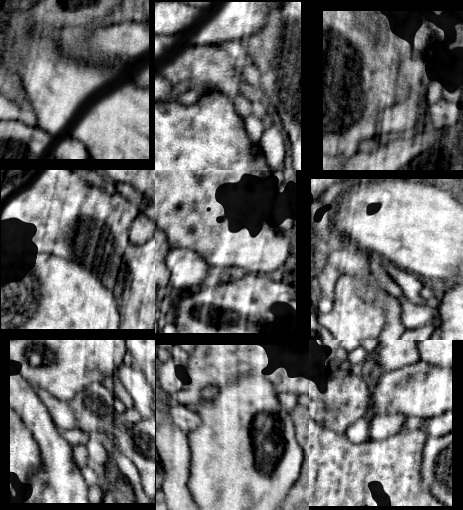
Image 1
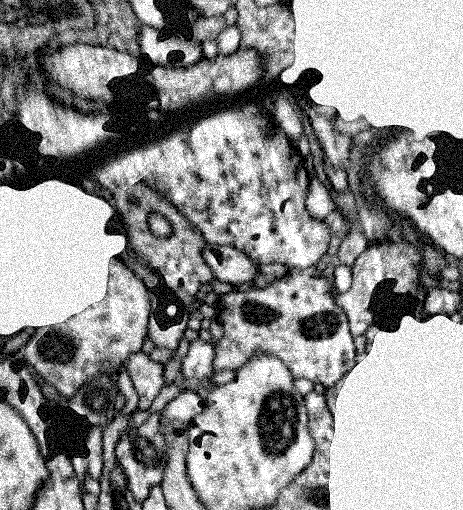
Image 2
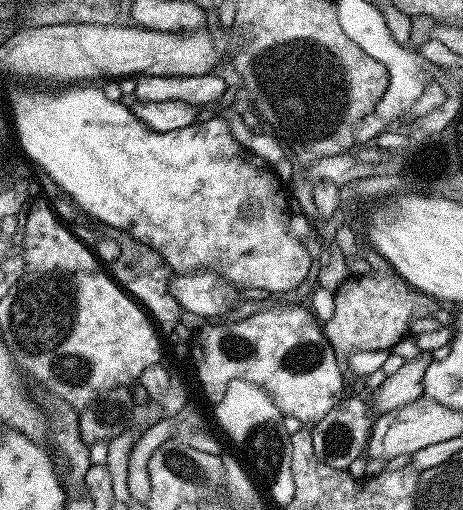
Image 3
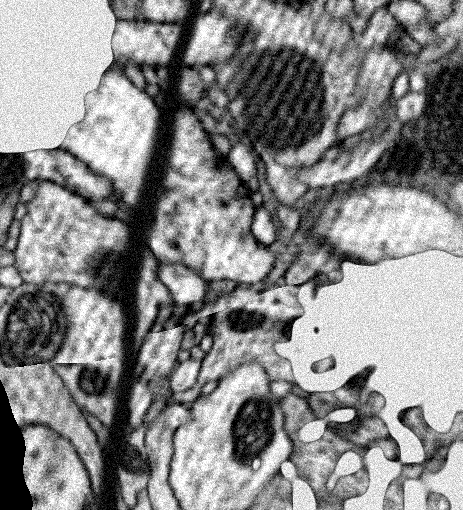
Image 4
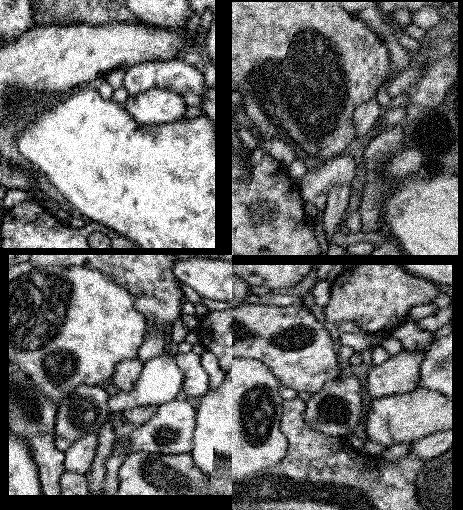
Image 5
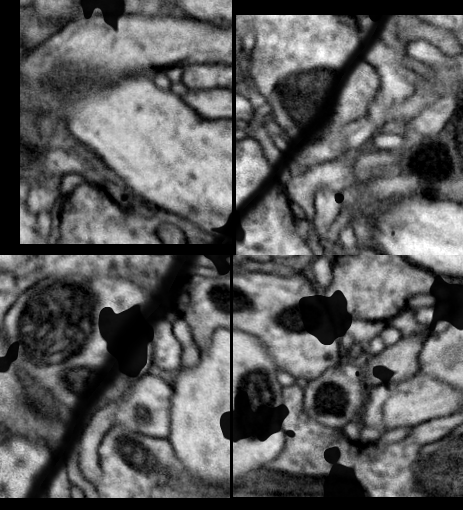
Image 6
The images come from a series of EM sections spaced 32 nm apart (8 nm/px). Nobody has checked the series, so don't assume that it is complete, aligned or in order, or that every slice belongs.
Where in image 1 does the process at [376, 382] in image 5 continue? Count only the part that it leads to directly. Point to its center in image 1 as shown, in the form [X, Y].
[397, 348]

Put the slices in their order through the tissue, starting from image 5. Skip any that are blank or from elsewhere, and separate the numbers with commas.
5, 6, 3, 2, 4, 1

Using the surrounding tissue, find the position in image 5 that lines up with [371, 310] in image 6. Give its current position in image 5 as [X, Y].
[370, 324]

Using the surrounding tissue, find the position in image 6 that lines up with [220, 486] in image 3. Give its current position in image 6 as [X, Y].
[169, 468]

